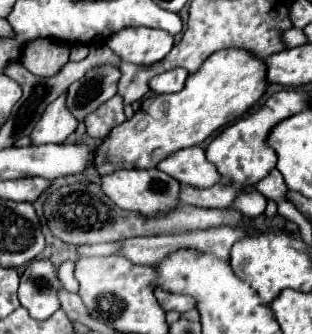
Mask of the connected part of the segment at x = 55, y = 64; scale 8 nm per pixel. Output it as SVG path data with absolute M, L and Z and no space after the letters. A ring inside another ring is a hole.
M40 38L24 44L20 64L34 76L54 76L68 62L70 46L60 40Z

